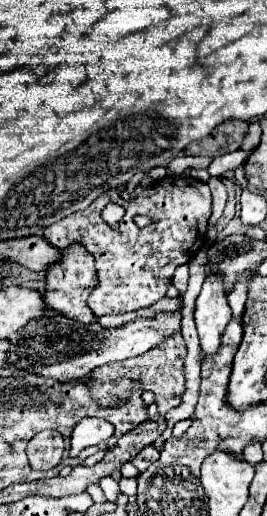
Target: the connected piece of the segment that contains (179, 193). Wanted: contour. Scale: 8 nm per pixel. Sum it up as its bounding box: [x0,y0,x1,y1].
[44,176,212,318]

